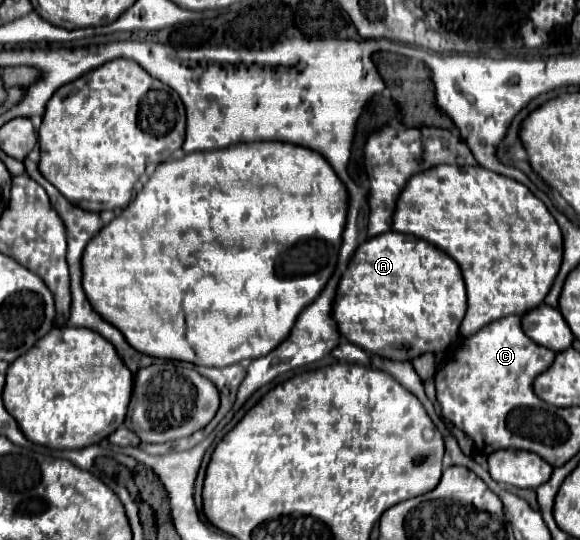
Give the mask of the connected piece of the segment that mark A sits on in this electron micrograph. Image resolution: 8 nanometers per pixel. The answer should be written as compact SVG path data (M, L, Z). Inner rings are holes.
M391 231L361 243L339 283L333 317L339 323L341 335L365 349L393 361L413 361L421 353L445 351L459 333L459 325L467 311L467 293L459 265L435 245Z

